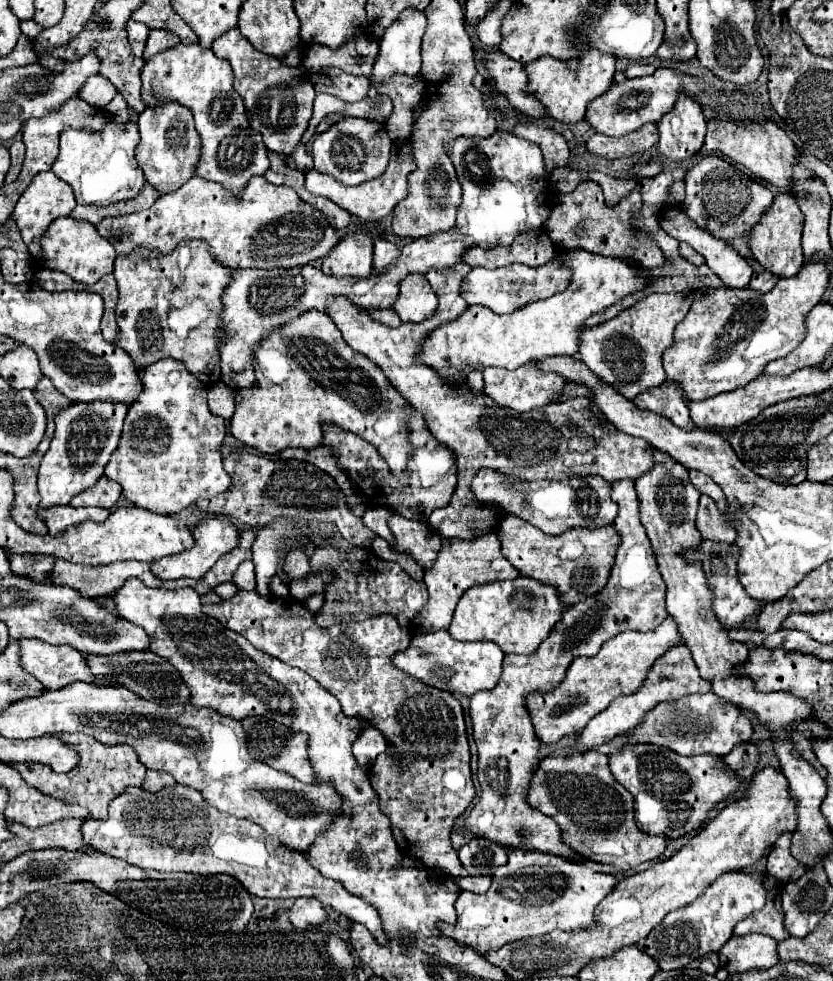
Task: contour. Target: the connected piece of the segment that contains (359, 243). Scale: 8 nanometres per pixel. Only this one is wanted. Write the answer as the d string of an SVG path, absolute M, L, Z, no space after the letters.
M348 234L324 258L324 266L336 278L368 278L372 274L372 248L374 242L366 234Z

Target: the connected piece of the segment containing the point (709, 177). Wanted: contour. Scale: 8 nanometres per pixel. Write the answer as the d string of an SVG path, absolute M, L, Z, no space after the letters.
M718 156L702 158L694 168L686 172L684 182L686 182L686 198L682 202L684 214L700 228L706 228L712 236L730 242L730 246L736 248L736 252L742 258L752 258L748 236L752 232L752 226L756 226L762 214L770 208L774 194L766 186L762 186L756 178L752 178L750 172Z

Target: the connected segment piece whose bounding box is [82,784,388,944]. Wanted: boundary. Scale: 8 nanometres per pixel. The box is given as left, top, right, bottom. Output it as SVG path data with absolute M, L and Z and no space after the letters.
M176 784L154 794L144 788L128 788L122 796L110 802L106 820L90 818L82 824L82 840L98 852L122 858L140 868L154 868L160 872L192 872L202 876L230 874L238 878L252 896L316 898L324 906L332 906L350 922L364 924L380 944L388 944L382 918L372 904L364 902L364 898L356 894L350 894L342 882L322 876L300 852L272 842L270 836L254 822L220 814L214 806L206 804L194 788Z

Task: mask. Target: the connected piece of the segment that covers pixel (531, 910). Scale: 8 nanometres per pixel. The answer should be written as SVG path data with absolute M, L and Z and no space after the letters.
M512 850L508 854L508 862L500 866L494 876L492 876L492 886L486 894L475 894L474 892L460 892L456 900L456 914L458 922L454 926L450 924L438 924L440 932L448 938L454 938L460 944L466 944L470 948L488 952L488 950L498 950L506 942L522 940L522 938L532 938L540 934L548 934L556 928L572 932L572 930L582 930L582 928L592 928L596 926L594 918L594 908L600 904L600 900L616 888L620 880L614 874L602 874L594 872L586 864L578 862L568 862L560 856L554 854L542 854L542 852L524 852L524 850Z

